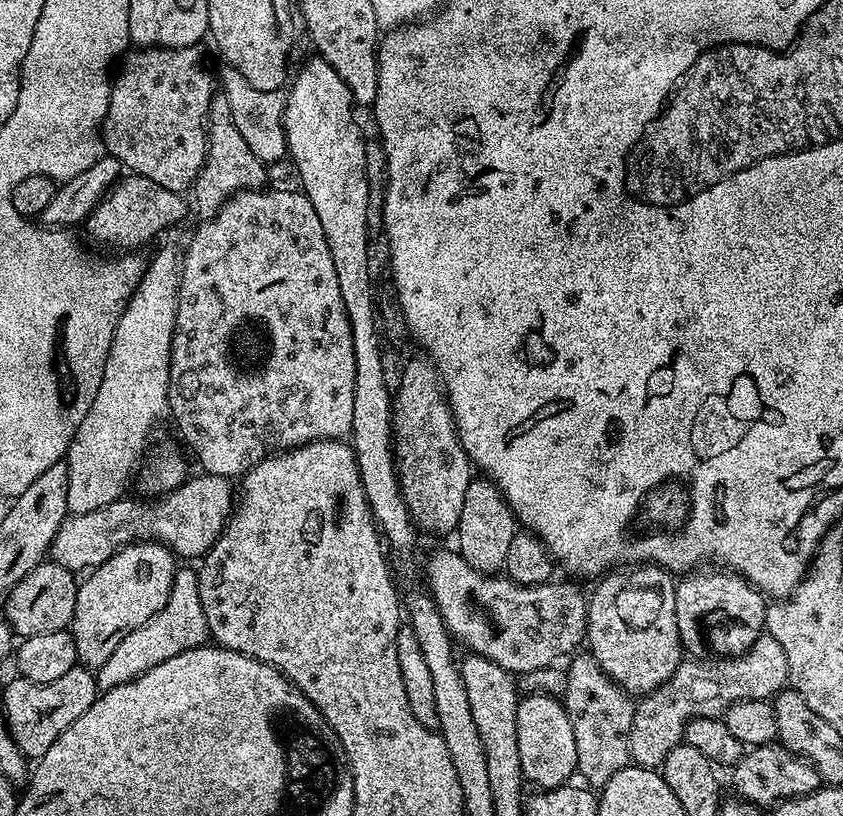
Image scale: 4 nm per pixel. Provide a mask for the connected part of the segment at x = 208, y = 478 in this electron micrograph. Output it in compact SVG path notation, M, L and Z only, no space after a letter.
M199 473L200 476L185 479L183 484L173 488L165 496L148 505L136 500L134 508L134 534L136 542L147 541L150 537L165 543L179 557L202 558L227 527L234 508L231 479L222 475Z

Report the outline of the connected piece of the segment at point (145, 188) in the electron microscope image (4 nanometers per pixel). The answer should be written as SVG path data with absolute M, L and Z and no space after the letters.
M128 174L119 182L109 188L107 194L100 199L99 204L88 213L86 225L88 232L100 244L113 244L116 250L132 250L135 244L142 244L151 236L159 234L163 228L168 228L171 224L176 224L184 215L190 212L190 204L184 201L185 197L174 190L166 190L166 186L158 186L158 182L150 182L150 178Z

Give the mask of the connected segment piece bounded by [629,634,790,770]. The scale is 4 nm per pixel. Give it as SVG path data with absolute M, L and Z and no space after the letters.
M767 634L761 635L741 656L708 658L703 662L696 658L685 659L661 688L639 697L630 723L631 763L638 768L659 769L670 750L682 743L684 731L692 720L700 716L723 717L733 704L741 700L771 701L789 684L786 650L782 650L780 643Z

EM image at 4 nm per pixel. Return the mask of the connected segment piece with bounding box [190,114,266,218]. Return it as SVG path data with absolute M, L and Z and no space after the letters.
M228 114L222 116L209 115L206 120L208 152L204 155L204 165L190 189L196 195L194 208L201 212L201 217L215 216L228 198L235 192L243 192L250 188L264 188L266 184L266 166L254 156L246 141L239 134L238 128Z

